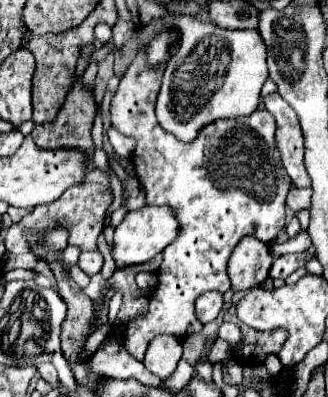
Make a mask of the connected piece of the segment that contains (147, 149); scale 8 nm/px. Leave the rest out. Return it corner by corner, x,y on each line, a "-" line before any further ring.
152,19
148,25
142,27
140,35
140,45
134,55
134,61
126,69
124,77
120,79
118,91
112,97
110,113
112,113
112,127
118,129
122,135
130,137
136,141
136,149
132,153
134,157
134,171
140,181
140,185
146,191
146,203
148,205
170,205
172,209
178,211
178,221
180,221
180,235
172,245
168,245
162,255
164,261
158,269
158,285
150,291
148,299
148,311
144,315
134,317
126,331
124,331
124,347
130,355
134,355
138,361
144,359
144,351
148,349
148,343
156,335
176,335
178,339
192,337
202,331
202,323
196,319
196,309
194,303
196,299
206,293
206,291
228,291
230,279
228,279
228,259
236,247
236,243
244,235
254,235
260,241
268,243
276,239
280,229
286,225
284,223
284,203
286,195
290,191
290,179
288,173
284,171
280,163
280,155
276,149
276,121
274,115
268,111
254,111
248,117
242,119
218,119
216,123
208,123
204,131
192,141
192,143
180,143
174,135
164,131
160,123
156,123
156,97
160,91
162,75
166,61
158,63
152,67
146,57
146,47
148,43
164,31
162,19

